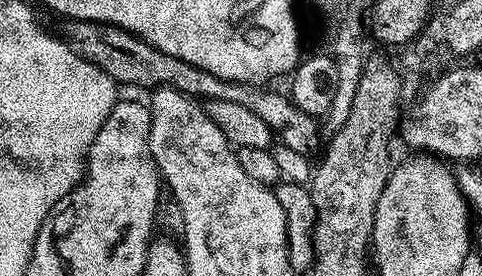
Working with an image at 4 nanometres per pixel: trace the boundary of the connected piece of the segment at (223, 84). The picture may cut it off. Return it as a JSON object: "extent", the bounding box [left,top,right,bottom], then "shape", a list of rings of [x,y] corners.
{"extent":[61,20,320,156],"shape":[[[67,20],[62,24],[64,25],[61,31],[62,37],[70,42],[71,47],[83,58],[104,70],[116,84],[123,85],[124,82],[127,86],[170,88],[196,100],[212,98],[230,100],[249,108],[249,112],[253,112],[256,116],[261,116],[261,120],[269,124],[272,132],[283,130],[282,145],[293,148],[293,152],[311,156],[319,146],[320,119],[314,114],[306,114],[297,109],[286,93],[278,94],[275,90],[266,90],[268,87],[263,84],[231,82],[229,79],[218,78],[213,72],[207,72],[205,68],[197,68],[185,60],[177,60],[177,56],[169,56],[169,52],[161,52],[153,48],[136,34],[116,26],[108,26],[106,22]]]}

